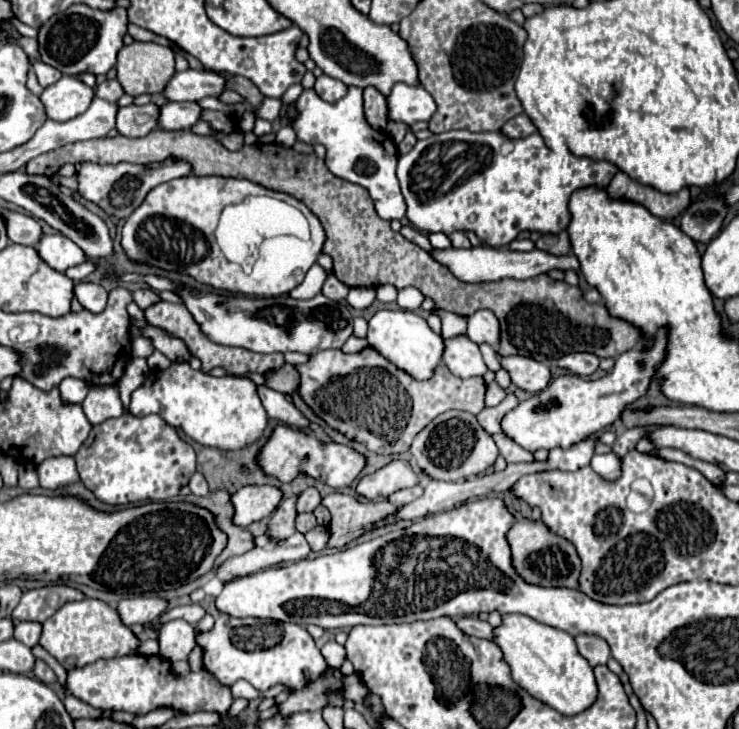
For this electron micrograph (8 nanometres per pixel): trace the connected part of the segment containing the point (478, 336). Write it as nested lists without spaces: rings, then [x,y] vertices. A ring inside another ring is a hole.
[[[480,309],[468,317],[468,337],[474,343],[498,345],[498,319],[492,311]]]

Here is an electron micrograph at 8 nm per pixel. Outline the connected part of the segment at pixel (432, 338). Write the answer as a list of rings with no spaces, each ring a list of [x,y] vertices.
[[[378,311],[370,321],[368,321],[368,343],[374,347],[378,353],[382,353],[388,361],[392,361],[396,367],[406,371],[410,377],[418,381],[426,381],[434,377],[434,371],[438,365],[442,365],[442,355],[444,355],[444,339],[442,335],[434,333],[426,319],[412,311]]]

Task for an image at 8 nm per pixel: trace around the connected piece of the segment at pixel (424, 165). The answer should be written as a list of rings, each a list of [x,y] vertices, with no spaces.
[[[462,129],[462,131],[446,131],[446,133],[432,135],[428,139],[418,141],[412,151],[400,155],[400,159],[398,159],[398,181],[400,181],[402,195],[404,195],[406,205],[408,205],[406,217],[420,231],[424,231],[424,233],[438,233],[438,231],[442,231],[446,235],[450,235],[454,231],[474,231],[476,237],[482,243],[490,245],[490,247],[506,247],[512,239],[516,239],[516,235],[520,231],[528,231],[528,229],[530,231],[540,231],[540,233],[560,233],[560,231],[564,231],[568,227],[568,223],[570,223],[568,201],[570,201],[572,191],[574,189],[580,189],[580,187],[586,187],[586,185],[592,185],[592,183],[596,183],[600,187],[606,187],[612,181],[612,177],[614,177],[616,171],[618,171],[618,167],[614,163],[610,163],[610,161],[594,161],[594,159],[588,159],[588,157],[576,159],[574,155],[572,155],[572,161],[566,161],[566,157],[562,153],[554,153],[552,149],[546,147],[546,143],[544,143],[544,139],[542,139],[540,133],[534,133],[534,135],[524,137],[524,139],[508,139],[500,131],[494,131],[494,133],[470,133],[466,129]]]

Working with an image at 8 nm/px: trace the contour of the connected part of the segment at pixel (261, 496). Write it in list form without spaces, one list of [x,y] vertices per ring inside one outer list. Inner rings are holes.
[[[268,485],[242,487],[230,497],[234,507],[232,523],[238,527],[248,527],[250,523],[268,517],[280,503],[280,497],[282,493],[276,487],[268,487]]]

